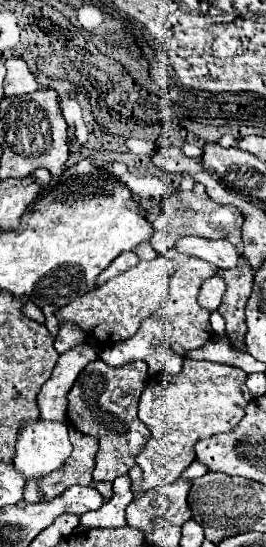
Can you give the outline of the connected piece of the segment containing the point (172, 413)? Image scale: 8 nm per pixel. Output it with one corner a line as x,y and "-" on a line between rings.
184,360
180,374
156,374
148,380
146,390
140,396
138,418
150,430
150,440
136,456
136,464
142,468
142,490
164,486
180,478
180,474
194,462
194,444
200,438
210,438
220,432
230,432
244,418
244,406
248,404
240,394
246,382
246,374
240,368
214,362
190,362

